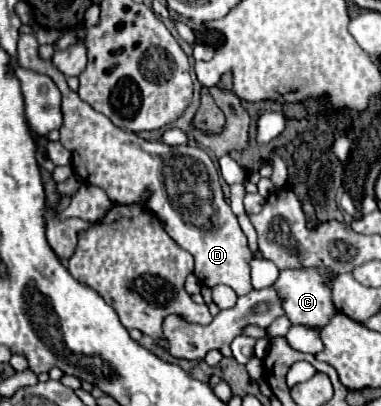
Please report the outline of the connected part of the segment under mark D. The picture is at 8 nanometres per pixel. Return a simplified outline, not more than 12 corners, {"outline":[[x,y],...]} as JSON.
{"outline":[[34,34],[16,60],[62,92],[82,182],[138,204],[194,256],[202,286],[252,290],[252,252],[216,166],[148,142],[68,88]]}

